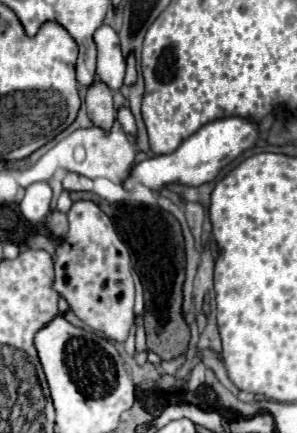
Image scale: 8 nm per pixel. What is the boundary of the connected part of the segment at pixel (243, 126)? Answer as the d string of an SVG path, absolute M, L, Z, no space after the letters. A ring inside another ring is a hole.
M226 117L212 121L204 125L200 131L196 131L192 137L188 137L174 153L168 155L156 155L152 159L144 159L136 163L130 171L130 175L124 179L122 187L132 189L136 185L144 185L148 189L162 189L170 183L182 183L190 187L204 185L208 181L214 181L216 175L230 165L238 155L242 155L246 149L250 149L258 141L258 125L250 123L248 119L240 117Z

